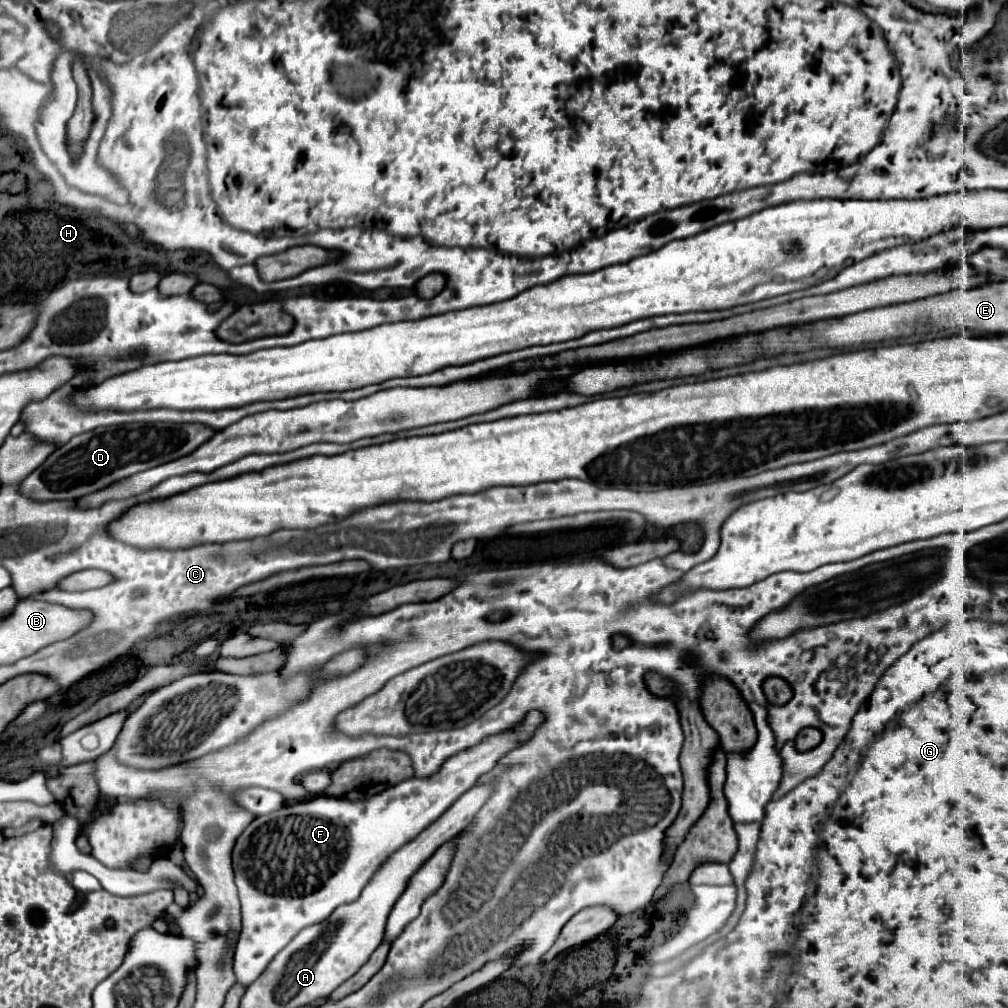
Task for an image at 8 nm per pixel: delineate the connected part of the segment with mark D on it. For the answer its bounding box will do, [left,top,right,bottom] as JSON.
[20,423,216,501]

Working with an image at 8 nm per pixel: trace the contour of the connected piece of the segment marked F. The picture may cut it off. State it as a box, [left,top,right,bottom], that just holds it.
[232,711,542,987]

